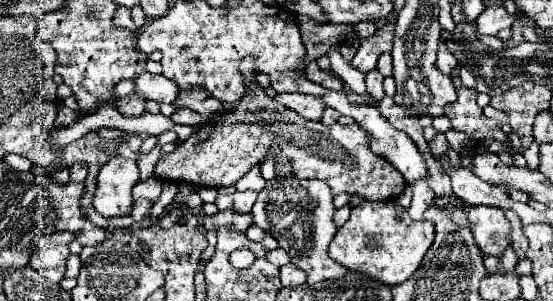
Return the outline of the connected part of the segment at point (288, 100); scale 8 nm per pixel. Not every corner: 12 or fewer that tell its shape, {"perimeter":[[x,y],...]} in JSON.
{"perimeter":[[277,93],[281,105],[321,121],[325,103],[315,95]]}

